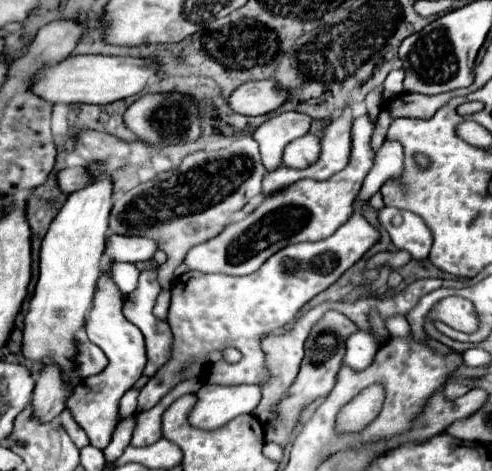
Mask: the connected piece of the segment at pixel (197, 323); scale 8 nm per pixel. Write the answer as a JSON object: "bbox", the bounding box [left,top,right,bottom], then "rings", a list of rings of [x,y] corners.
{"bbox":[130,140,404,446],"rings":[[[386,140],[380,152],[376,152],[374,166],[364,180],[364,186],[358,196],[358,210],[354,212],[350,222],[340,226],[330,238],[312,244],[290,244],[280,252],[272,254],[268,262],[264,262],[262,268],[250,276],[226,276],[226,274],[202,274],[202,272],[182,274],[182,282],[178,282],[172,288],[172,304],[168,312],[168,324],[174,334],[172,358],[152,376],[152,380],[182,380],[182,382],[156,406],[146,412],[138,412],[134,436],[130,442],[132,446],[148,446],[160,440],[162,438],[160,416],[176,399],[196,392],[200,388],[200,376],[204,378],[204,374],[196,364],[188,364],[188,360],[208,356],[208,352],[212,350],[224,350],[228,346],[234,346],[242,352],[242,360],[236,364],[236,380],[230,384],[260,384],[266,378],[260,338],[292,322],[292,318],[308,300],[312,300],[316,294],[320,294],[330,284],[334,284],[380,240],[380,232],[372,224],[368,224],[368,220],[362,216],[362,204],[374,192],[378,192],[388,178],[400,176],[402,160],[404,160],[402,144],[396,144],[396,140]]]}

